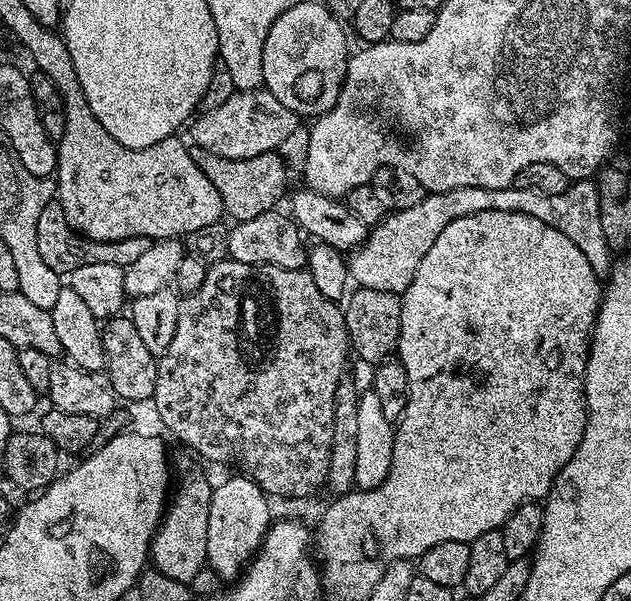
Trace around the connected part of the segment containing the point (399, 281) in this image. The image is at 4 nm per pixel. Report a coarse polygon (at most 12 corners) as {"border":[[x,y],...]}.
{"border":[[598,185],[432,191],[349,252],[358,287],[401,296],[456,217],[516,211],[576,245],[599,277],[612,248]]}

